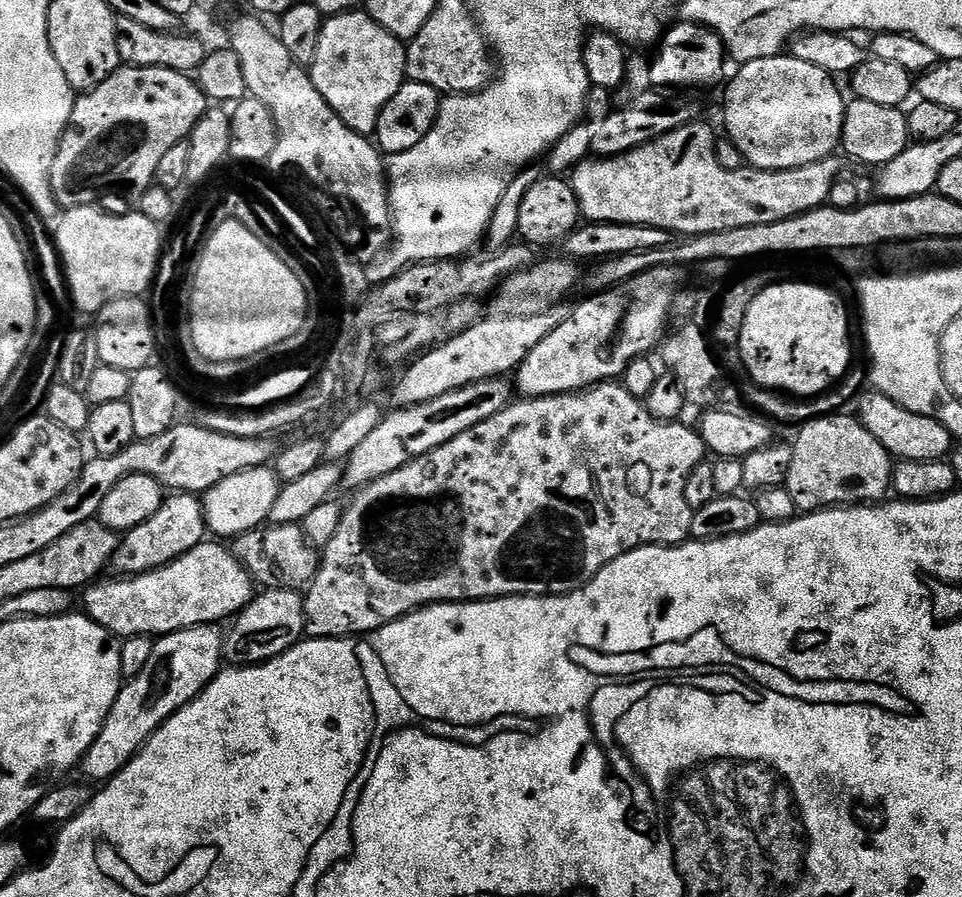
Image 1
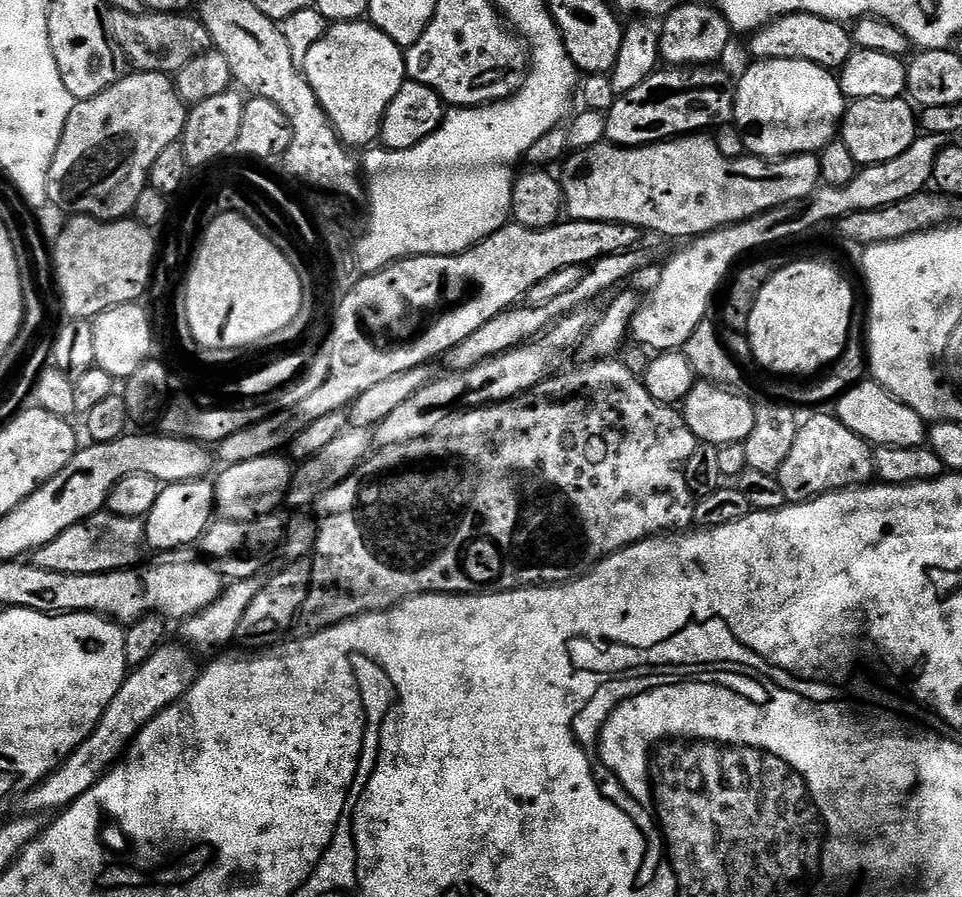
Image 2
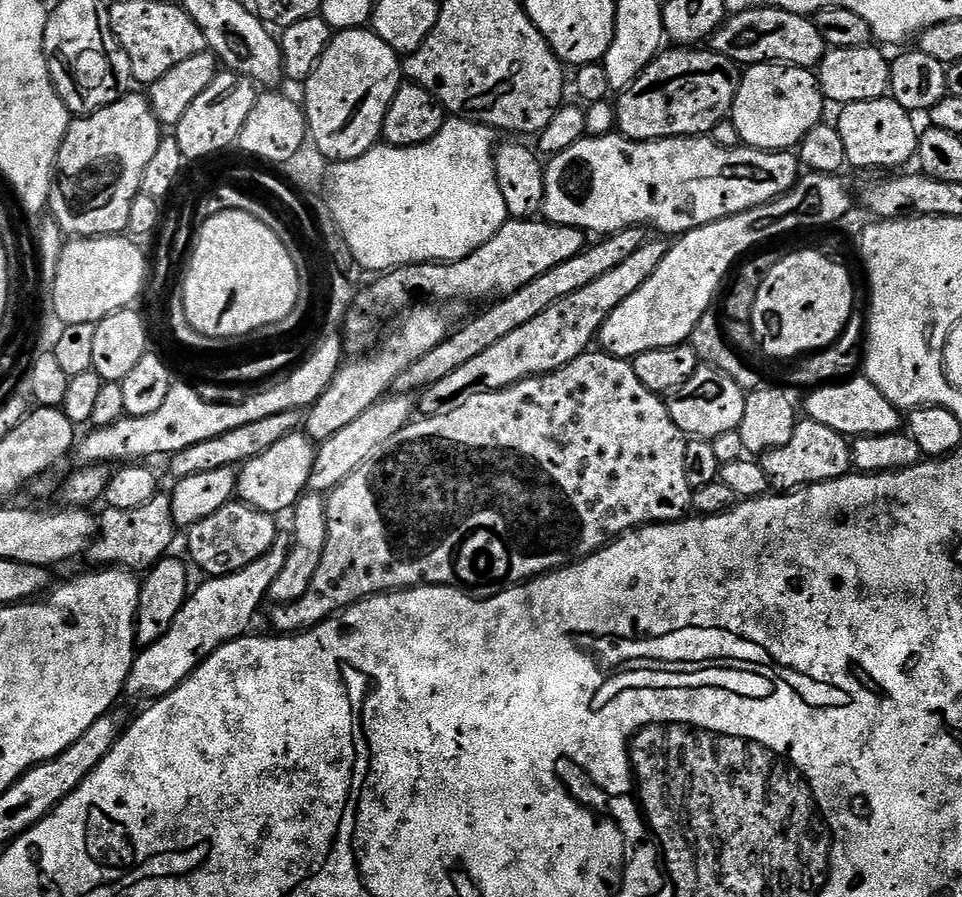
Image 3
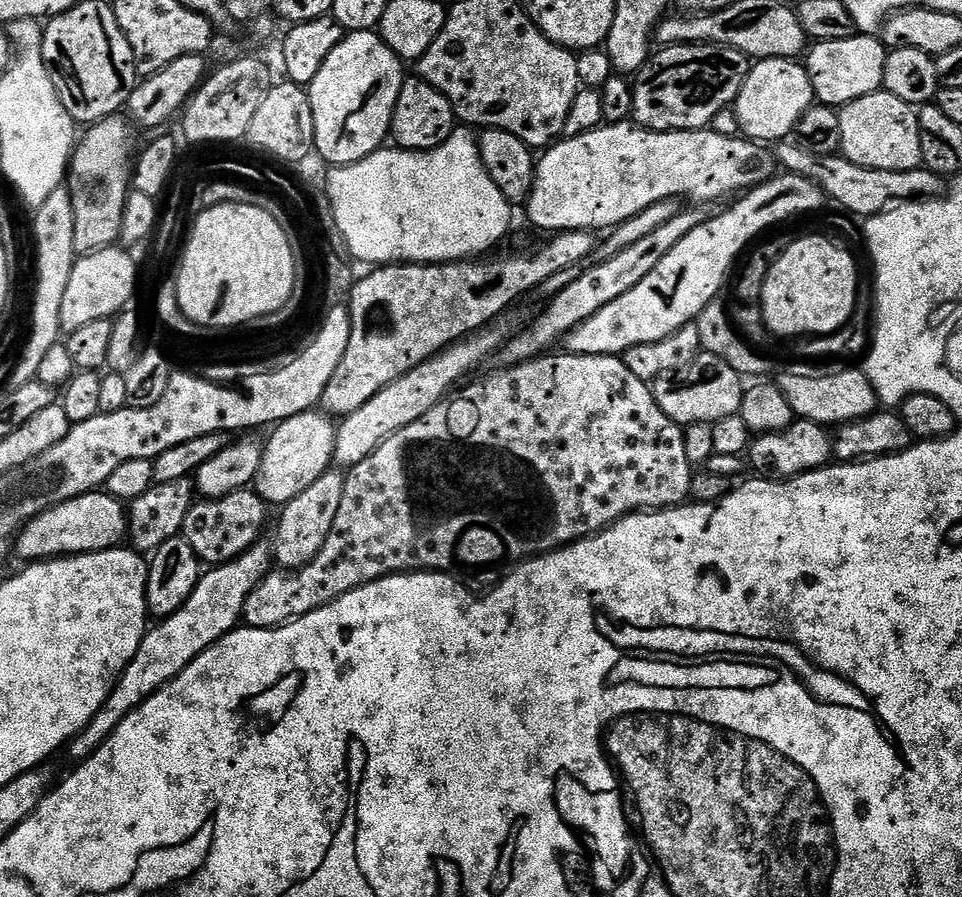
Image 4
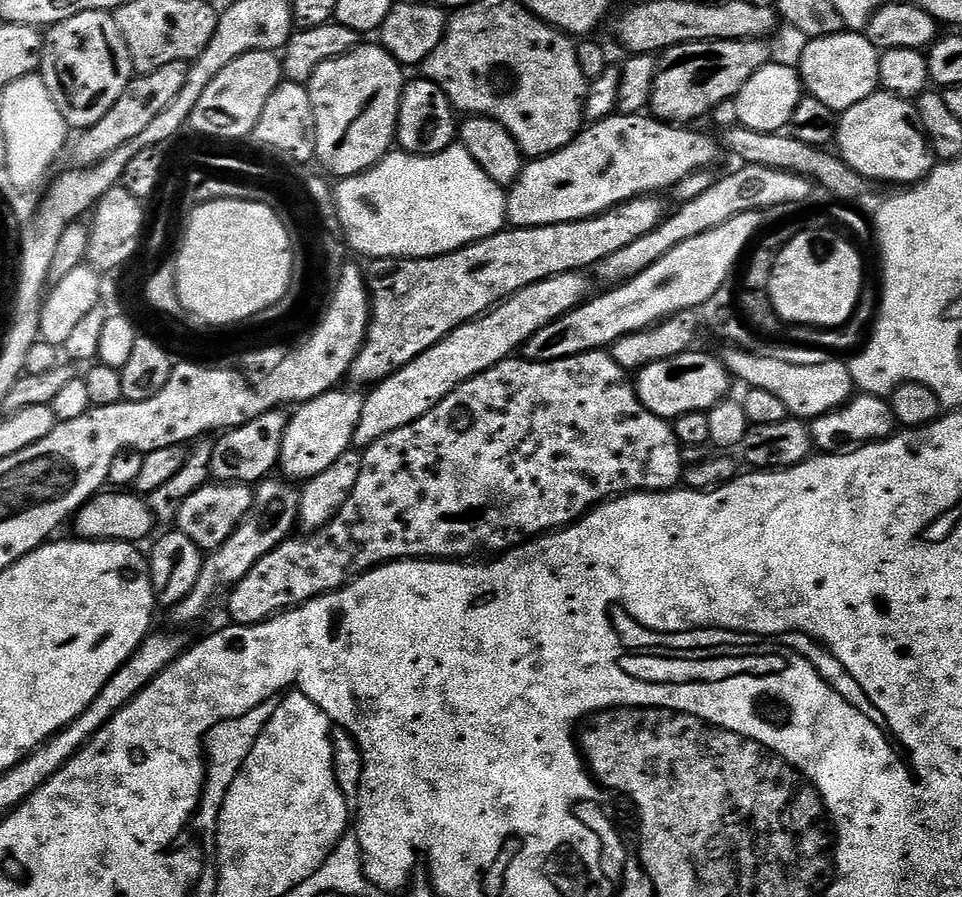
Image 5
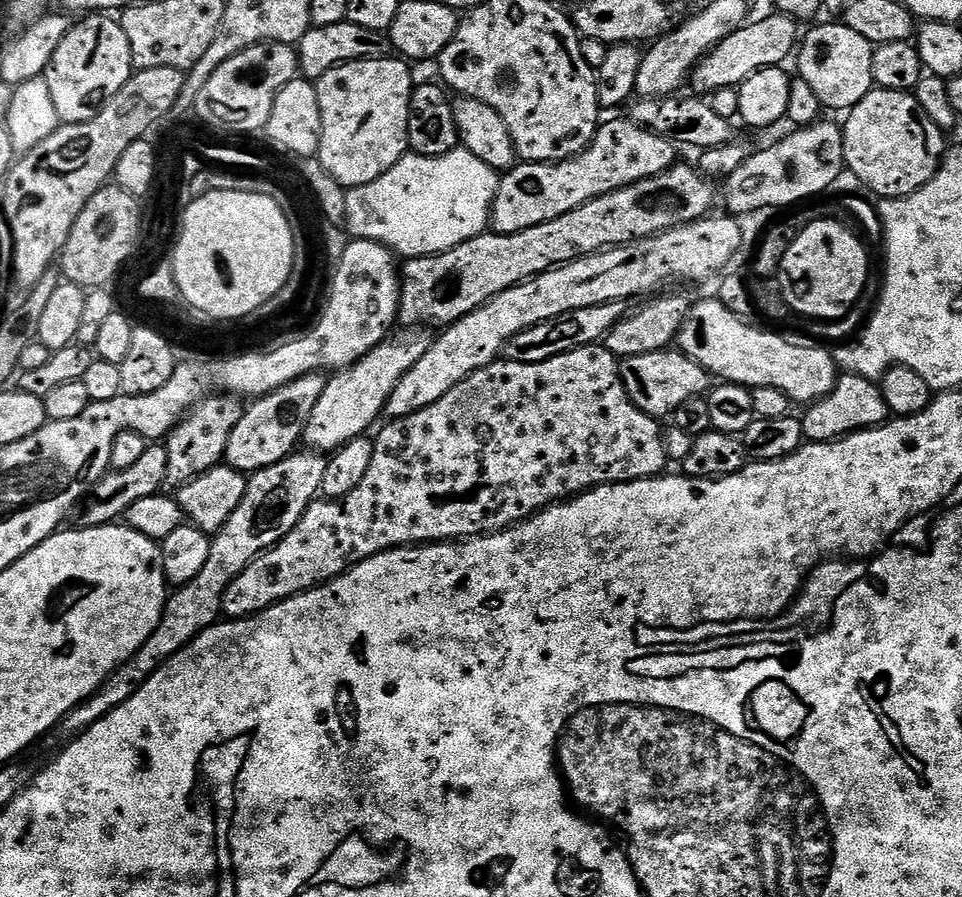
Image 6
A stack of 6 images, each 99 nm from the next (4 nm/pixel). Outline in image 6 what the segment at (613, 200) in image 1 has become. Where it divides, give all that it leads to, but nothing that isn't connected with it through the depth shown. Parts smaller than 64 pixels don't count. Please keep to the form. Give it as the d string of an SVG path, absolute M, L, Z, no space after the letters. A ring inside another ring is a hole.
M631 118L612 120L601 123L596 129L596 137L583 148L577 156L568 160L558 160L550 164L534 164L531 162L517 163L500 176L500 185L492 203L490 228L501 234L514 234L522 230L530 230L542 222L550 222L554 218L562 218L562 214L570 214L578 206L588 200L598 198L602 194L610 194L619 188L630 186L642 178L650 178L654 174L662 174L666 169L677 163L677 145L664 136L659 136L651 128L640 128Z

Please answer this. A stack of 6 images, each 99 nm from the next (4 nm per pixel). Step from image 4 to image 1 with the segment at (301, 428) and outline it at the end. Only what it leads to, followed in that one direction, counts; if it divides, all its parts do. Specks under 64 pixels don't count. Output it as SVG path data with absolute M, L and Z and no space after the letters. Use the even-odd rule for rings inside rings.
M271 467L251 468L238 474L230 474L230 478L222 478L218 486L214 486L209 492L203 493L204 523L207 531L212 532L213 537L235 538L246 534L250 530L261 527L271 517L274 510L274 502L278 498L282 482L276 477Z

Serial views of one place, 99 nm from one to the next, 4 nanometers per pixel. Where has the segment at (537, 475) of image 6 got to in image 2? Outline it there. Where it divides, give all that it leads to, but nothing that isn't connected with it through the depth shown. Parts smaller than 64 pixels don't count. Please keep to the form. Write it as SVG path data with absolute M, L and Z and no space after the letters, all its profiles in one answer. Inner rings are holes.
M609 358L585 363L580 366L584 368L576 368L573 372L561 371L513 400L464 412L434 430L434 434L398 446L381 448L369 455L341 484L323 492L314 505L316 550L311 557L312 581L306 602L302 602L299 631L302 630L304 634L321 632L333 628L335 624L363 616L365 612L384 612L403 600L409 600L411 596L470 596L568 584L580 579L590 566L602 563L608 556L639 540L691 529L696 500L690 494L690 486L686 486L684 467L696 449L696 435L673 405L659 404L650 398L643 379L618 361Z

